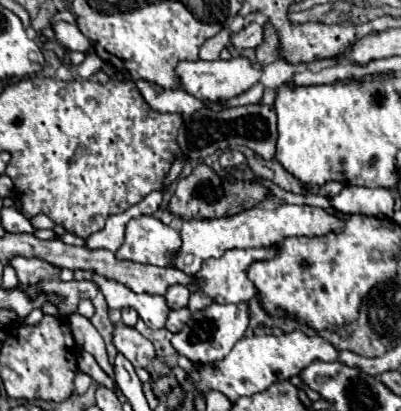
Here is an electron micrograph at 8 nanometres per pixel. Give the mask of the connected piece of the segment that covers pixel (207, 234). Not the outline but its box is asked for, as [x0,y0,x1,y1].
[170,205,342,275]

